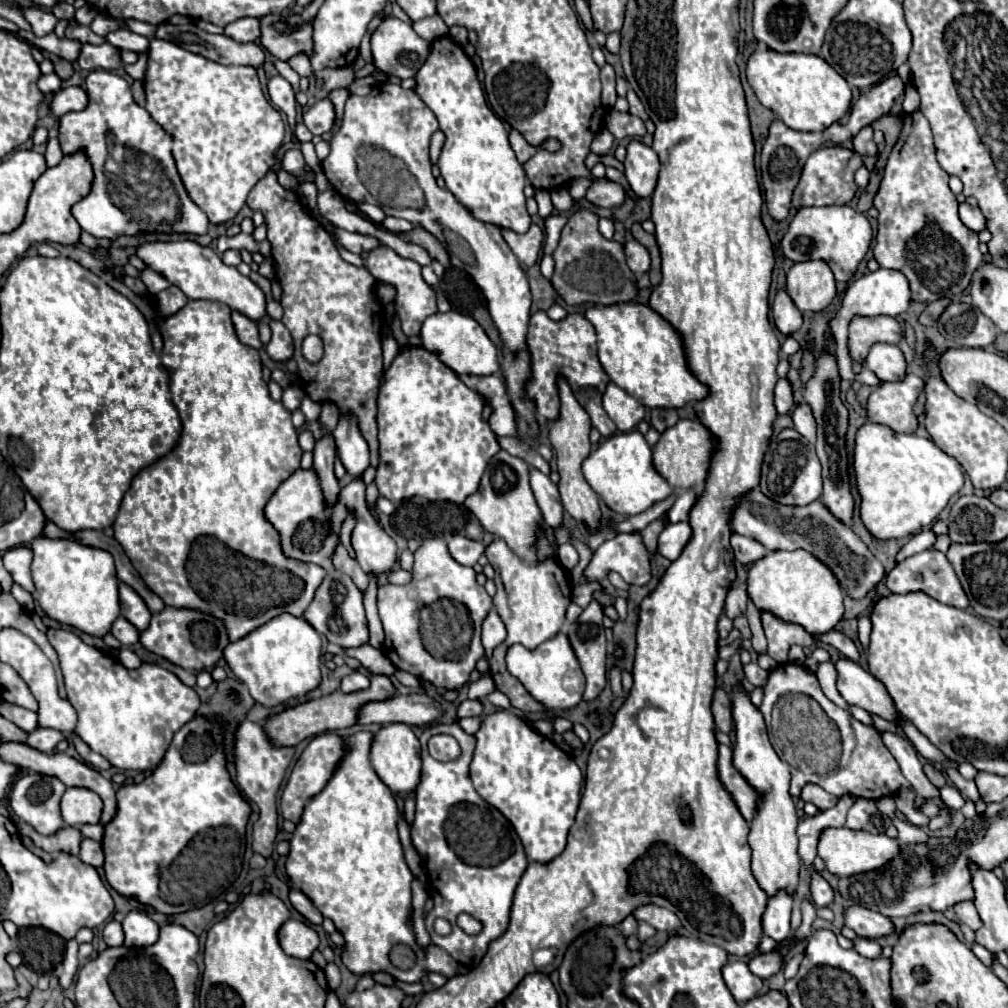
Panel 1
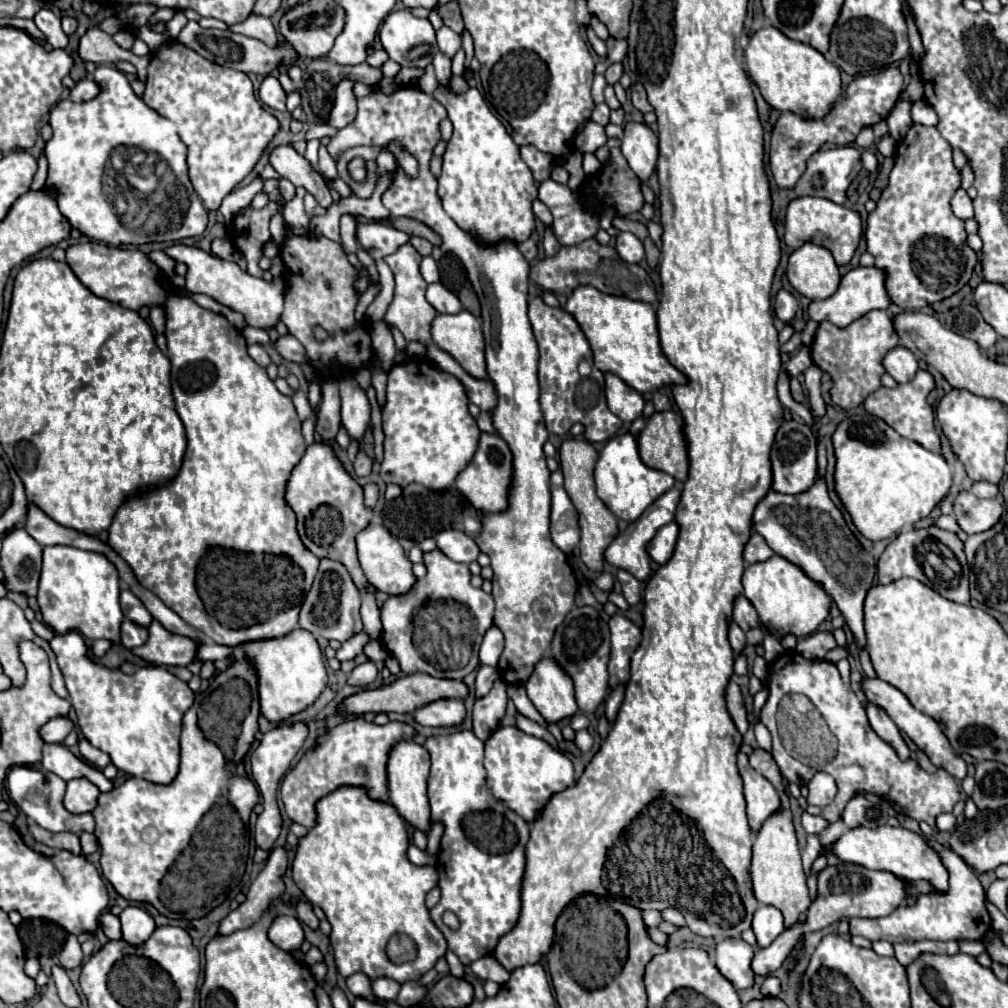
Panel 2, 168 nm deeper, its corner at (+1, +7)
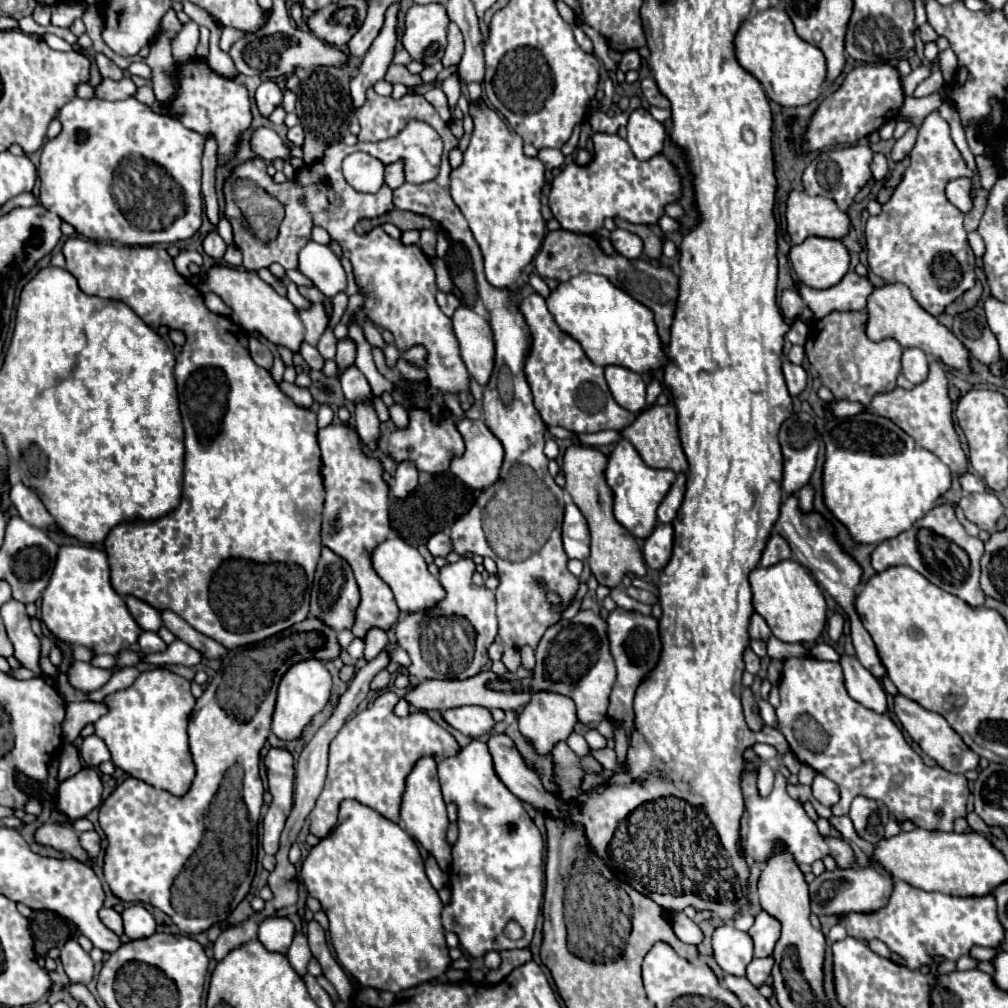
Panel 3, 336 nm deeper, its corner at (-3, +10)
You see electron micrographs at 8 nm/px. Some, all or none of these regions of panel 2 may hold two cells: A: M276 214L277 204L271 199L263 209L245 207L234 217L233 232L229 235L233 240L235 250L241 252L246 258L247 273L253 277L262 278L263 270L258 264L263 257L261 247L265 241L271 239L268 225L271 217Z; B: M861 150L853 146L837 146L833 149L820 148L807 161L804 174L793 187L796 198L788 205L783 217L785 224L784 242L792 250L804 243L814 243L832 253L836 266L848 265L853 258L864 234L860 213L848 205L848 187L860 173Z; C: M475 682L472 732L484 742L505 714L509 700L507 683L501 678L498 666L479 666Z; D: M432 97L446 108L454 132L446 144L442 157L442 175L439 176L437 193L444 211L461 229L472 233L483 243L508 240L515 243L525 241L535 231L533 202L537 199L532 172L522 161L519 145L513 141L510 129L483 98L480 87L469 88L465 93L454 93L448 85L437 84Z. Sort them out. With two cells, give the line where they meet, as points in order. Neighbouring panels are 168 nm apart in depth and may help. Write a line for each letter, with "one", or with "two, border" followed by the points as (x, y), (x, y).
A: one
B: two, border (796, 198), (805, 195), (821, 196), (840, 204), (846, 204)
C: two, border (500, 678), (492, 684), (486, 694), (476, 699)
D: one

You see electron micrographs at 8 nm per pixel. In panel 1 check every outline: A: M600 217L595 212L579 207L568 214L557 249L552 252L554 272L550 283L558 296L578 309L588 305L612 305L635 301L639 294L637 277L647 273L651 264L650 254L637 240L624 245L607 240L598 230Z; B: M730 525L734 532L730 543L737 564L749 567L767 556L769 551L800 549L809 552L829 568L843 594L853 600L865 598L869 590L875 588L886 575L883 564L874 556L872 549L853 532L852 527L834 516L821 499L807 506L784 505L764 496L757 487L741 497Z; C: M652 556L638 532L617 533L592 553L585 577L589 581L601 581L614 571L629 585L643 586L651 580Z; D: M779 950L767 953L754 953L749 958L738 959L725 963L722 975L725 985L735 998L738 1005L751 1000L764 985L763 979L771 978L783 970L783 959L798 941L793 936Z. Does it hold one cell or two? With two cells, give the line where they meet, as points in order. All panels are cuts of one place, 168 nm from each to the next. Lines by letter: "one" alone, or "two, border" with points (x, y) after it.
A: two, border (624, 245), (625, 264), (637, 276)
B: two, border (734, 533), (756, 539), (768, 551)
C: one
D: two, border (747, 958), (748, 967), (762, 979)

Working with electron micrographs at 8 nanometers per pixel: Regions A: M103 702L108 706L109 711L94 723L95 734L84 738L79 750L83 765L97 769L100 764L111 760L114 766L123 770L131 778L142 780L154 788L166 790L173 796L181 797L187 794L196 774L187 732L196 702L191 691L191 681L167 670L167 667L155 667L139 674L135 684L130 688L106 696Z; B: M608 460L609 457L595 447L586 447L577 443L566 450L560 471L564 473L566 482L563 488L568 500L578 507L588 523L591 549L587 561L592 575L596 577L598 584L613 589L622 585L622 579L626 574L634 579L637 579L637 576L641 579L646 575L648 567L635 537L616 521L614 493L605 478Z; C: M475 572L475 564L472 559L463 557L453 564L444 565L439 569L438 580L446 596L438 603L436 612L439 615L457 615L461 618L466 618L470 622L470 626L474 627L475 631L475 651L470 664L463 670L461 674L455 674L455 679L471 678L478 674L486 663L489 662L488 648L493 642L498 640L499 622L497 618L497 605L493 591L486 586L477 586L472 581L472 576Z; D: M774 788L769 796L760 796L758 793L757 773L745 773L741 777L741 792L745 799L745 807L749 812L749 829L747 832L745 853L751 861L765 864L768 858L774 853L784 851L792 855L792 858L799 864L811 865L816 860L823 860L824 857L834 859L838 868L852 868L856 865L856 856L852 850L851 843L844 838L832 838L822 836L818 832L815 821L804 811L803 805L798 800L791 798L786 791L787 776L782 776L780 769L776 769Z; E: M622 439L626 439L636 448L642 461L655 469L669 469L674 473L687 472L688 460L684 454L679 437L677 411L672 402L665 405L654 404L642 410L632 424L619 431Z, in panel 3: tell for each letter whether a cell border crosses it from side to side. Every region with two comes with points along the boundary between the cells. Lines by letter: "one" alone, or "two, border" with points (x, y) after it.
A: two, border (95, 735), (104, 742), (111, 759)
B: one
C: one
D: one
E: one

